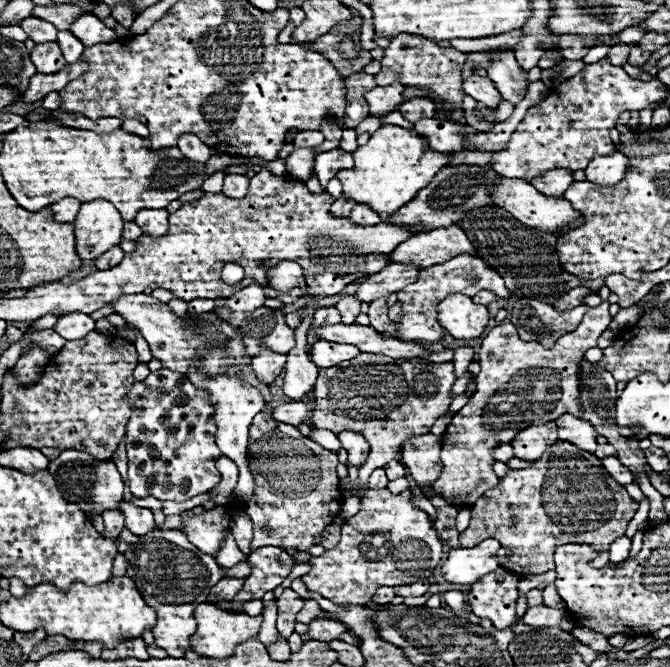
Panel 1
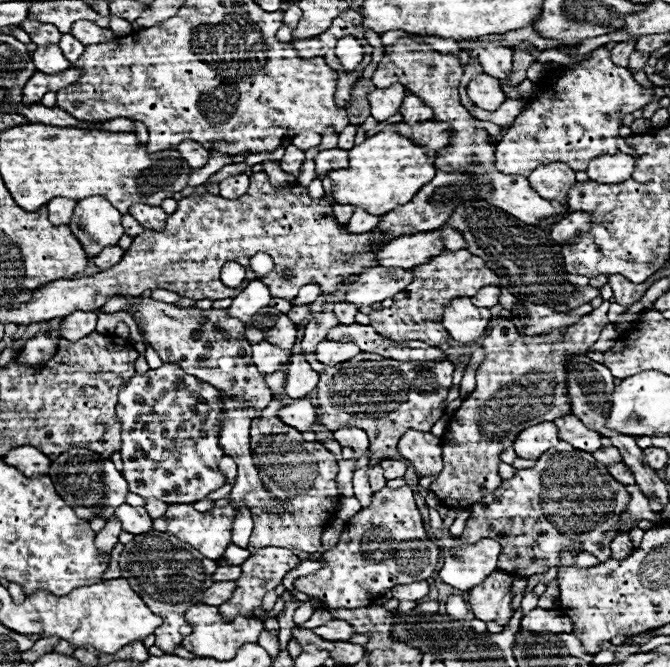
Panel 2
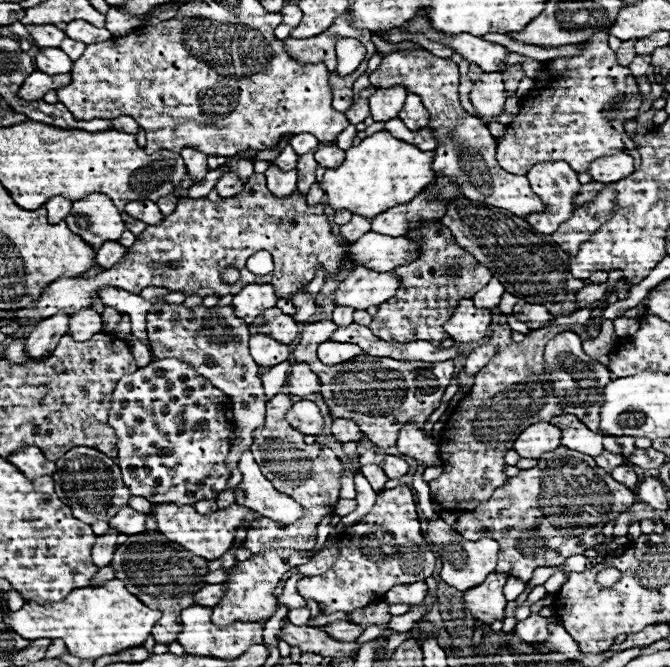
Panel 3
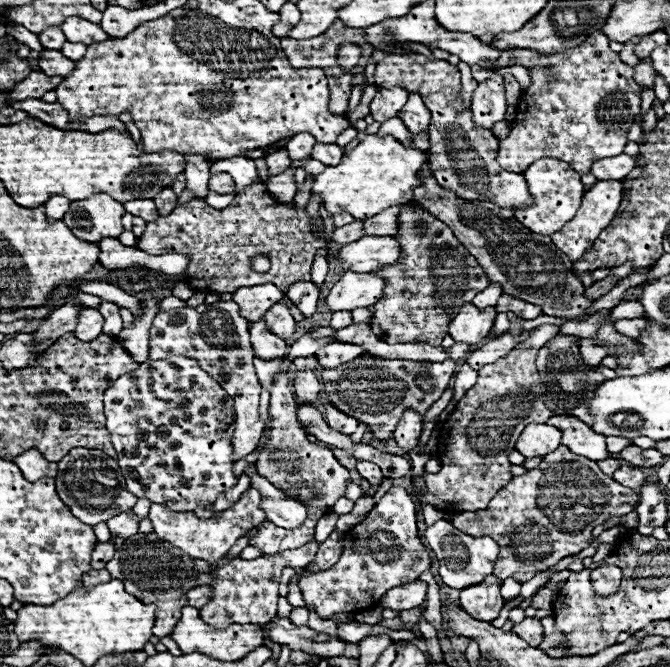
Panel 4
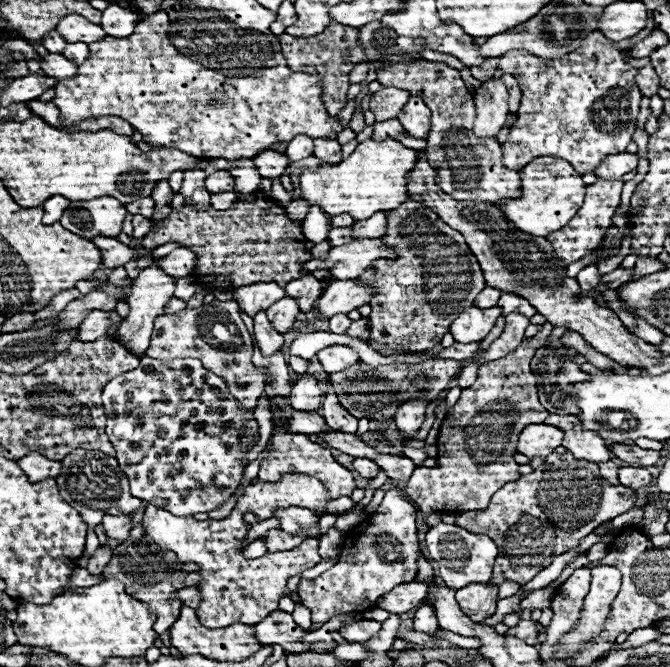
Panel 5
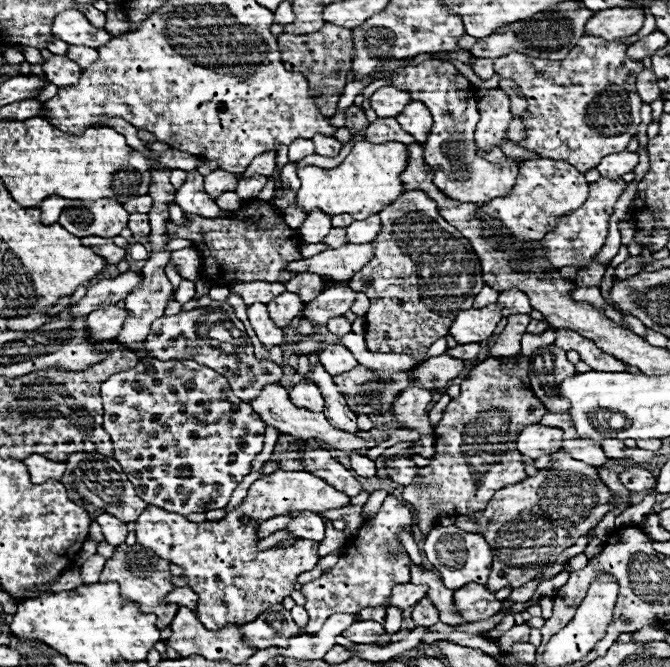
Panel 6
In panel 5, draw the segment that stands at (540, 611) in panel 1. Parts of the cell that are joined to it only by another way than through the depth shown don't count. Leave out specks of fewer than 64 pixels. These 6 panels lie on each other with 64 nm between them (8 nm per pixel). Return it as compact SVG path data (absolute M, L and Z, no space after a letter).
M520 620L514 628L510 628L510 630L506 632L506 636L516 636L516 638L528 642L528 644L534 644L536 632L538 632L538 628L534 626L532 620Z

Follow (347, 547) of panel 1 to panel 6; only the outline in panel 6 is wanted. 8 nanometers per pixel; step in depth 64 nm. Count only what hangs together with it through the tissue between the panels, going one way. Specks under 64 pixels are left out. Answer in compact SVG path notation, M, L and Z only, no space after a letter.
M388 494L380 512L364 522L358 536L354 536L350 544L346 542L338 564L328 574L322 574L318 580L302 586L302 592L306 596L304 608L310 614L310 622L304 628L306 634L316 634L320 626L336 612L358 614L362 608L384 608L388 604L392 586L410 582L410 558L404 548L396 548L400 546L396 530L410 526L410 508Z

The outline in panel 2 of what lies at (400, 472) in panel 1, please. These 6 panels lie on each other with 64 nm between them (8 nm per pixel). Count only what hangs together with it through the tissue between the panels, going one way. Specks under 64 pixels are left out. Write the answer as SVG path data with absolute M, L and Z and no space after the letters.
M388 458L388 460L382 460L380 466L384 468L384 474L386 474L388 480L402 478L402 476L406 474L406 464L404 464L402 460L392 460L392 458Z

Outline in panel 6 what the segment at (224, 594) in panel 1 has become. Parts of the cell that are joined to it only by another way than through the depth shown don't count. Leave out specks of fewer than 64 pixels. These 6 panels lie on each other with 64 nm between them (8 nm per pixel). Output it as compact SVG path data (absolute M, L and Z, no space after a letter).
M188 586L174 588L172 592L166 594L166 602L176 604L176 606L186 606L190 610L196 610L196 606L198 606L198 594L194 590L190 590Z

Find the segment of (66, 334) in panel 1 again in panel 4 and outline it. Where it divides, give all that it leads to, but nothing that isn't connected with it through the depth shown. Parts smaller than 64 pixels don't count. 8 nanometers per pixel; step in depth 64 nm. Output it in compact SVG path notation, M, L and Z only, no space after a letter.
M84 308L78 318L78 326L74 330L76 338L82 342L90 342L102 334L104 326L104 316L96 308Z

